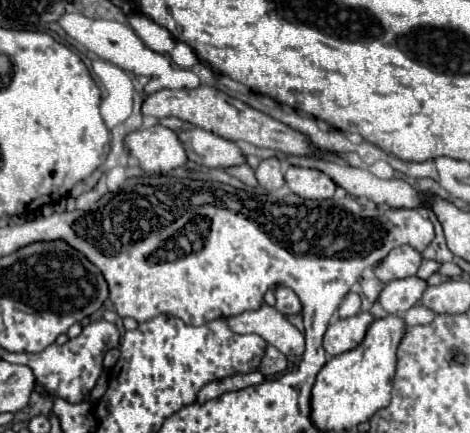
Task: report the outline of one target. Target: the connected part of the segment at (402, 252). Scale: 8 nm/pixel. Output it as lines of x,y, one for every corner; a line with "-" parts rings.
399,246
393,248
375,268
375,276
381,282
391,282
391,280
399,280
399,278
409,278
415,276
419,264
421,264
421,254
411,248
411,246

